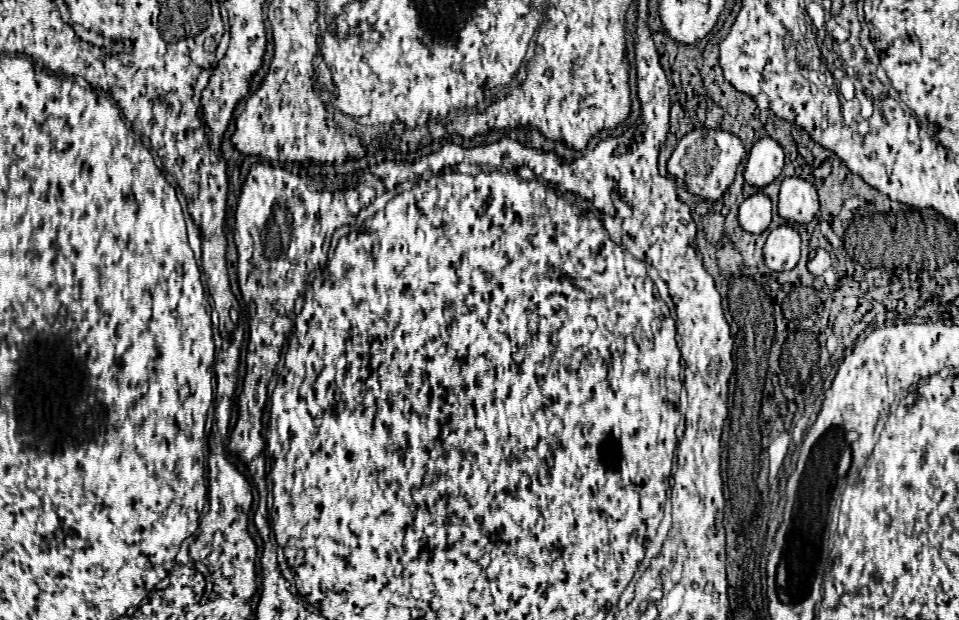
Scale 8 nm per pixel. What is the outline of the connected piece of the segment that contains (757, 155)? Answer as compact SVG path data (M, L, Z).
M764 137L758 143L754 143L748 155L744 179L754 187L766 187L782 173L782 167L784 167L782 147L774 139Z

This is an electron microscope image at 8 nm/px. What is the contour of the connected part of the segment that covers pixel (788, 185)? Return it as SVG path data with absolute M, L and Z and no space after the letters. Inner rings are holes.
M786 177L780 185L778 215L788 223L810 223L818 213L818 195L812 183Z

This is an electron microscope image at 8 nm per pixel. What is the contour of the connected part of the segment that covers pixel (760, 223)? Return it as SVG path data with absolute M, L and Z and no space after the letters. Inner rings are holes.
M756 193L756 195L748 197L740 205L738 223L748 233L762 233L764 229L768 229L770 219L772 219L772 213L770 213L770 197L764 195L764 193Z

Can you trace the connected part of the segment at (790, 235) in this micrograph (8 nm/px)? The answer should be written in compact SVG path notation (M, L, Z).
M784 223L770 231L764 243L764 263L772 271L790 271L800 259L800 235L798 231Z

